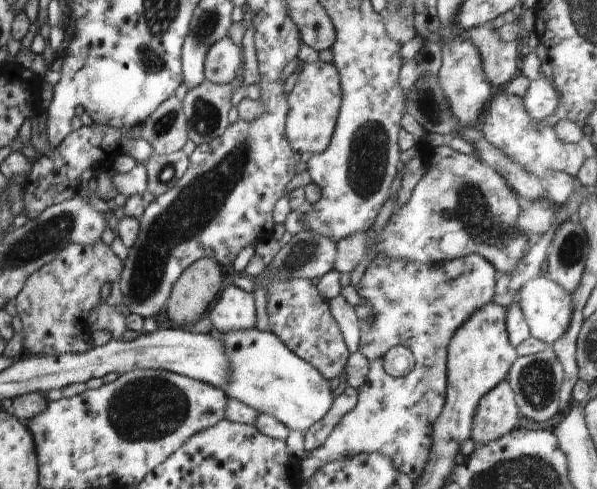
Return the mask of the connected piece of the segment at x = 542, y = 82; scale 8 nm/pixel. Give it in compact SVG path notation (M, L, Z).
M541 75L535 81L530 81L522 100L529 117L533 121L541 122L555 113L559 105L559 93L551 85L551 80Z

